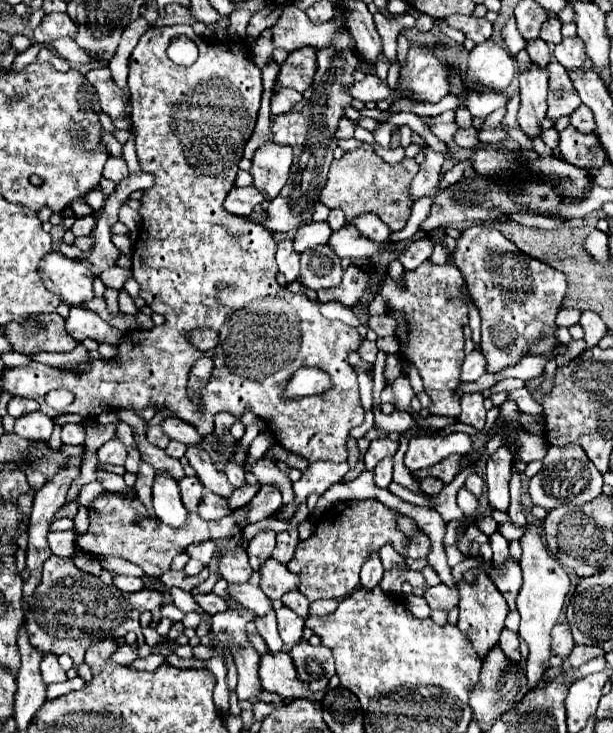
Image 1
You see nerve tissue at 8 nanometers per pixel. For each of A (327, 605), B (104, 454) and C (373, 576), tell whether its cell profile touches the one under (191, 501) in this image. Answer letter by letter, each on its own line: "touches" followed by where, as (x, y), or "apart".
A: apart
B: apart
C: apart

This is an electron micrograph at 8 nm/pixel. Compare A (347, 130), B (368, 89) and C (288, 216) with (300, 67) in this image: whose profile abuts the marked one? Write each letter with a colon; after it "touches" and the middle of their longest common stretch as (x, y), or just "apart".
A: apart
B: apart
C: touches (316, 68)

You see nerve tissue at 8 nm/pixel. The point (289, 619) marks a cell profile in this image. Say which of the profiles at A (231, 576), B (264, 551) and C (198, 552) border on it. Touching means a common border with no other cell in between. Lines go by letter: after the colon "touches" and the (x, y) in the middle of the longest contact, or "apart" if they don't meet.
A: apart
B: apart
C: apart

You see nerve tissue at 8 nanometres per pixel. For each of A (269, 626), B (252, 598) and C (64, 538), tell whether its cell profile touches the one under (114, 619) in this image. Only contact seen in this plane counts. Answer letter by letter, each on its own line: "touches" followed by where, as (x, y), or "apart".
A: apart
B: apart
C: touches (61, 556)

